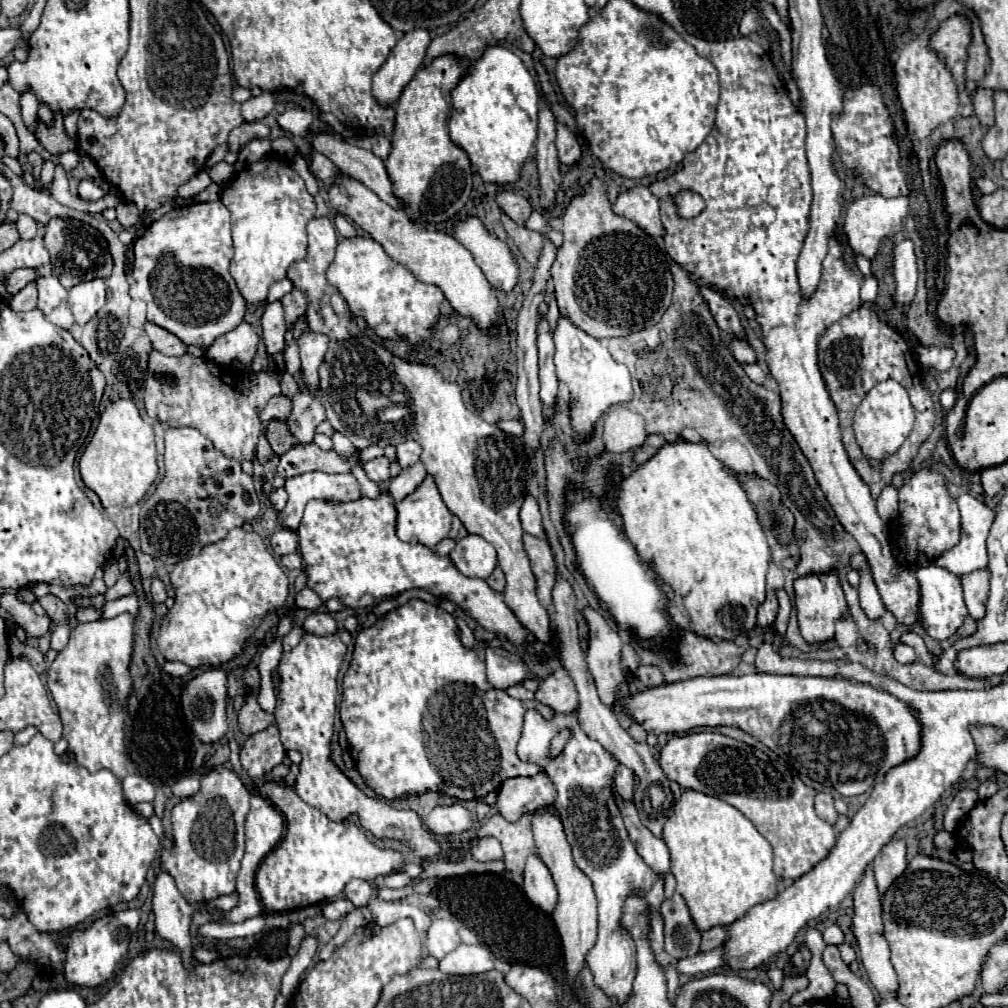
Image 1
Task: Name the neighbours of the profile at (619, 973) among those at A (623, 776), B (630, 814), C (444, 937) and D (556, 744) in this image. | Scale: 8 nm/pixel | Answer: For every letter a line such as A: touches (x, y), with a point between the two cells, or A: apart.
A: touches (613, 779)
B: touches (631, 839)
C: apart
D: touches (563, 747)

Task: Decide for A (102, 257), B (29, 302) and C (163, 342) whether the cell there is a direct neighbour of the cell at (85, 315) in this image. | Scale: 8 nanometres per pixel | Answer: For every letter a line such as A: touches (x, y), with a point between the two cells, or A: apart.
A: touches (87, 280)
B: apart
C: apart

